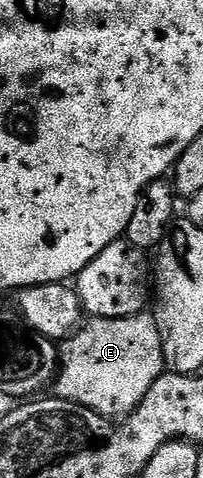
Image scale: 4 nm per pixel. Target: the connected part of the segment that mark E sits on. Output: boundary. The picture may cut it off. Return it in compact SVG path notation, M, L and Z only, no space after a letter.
M150 313L129 315L123 319L91 318L89 322L61 344L58 377L52 384L53 394L59 399L79 403L82 407L107 417L131 415L144 401L152 385L167 370L166 354L162 348L162 334L158 332L158 323Z

